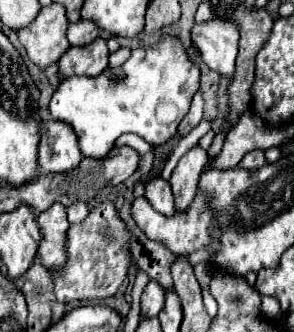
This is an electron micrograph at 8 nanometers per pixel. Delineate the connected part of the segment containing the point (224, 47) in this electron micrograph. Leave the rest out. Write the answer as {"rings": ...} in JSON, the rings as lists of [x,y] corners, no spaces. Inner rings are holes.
{"rings":[[[213,17],[207,23],[195,25],[191,37],[207,67],[233,79],[237,43],[241,37],[237,31],[237,23],[229,19]]]}

